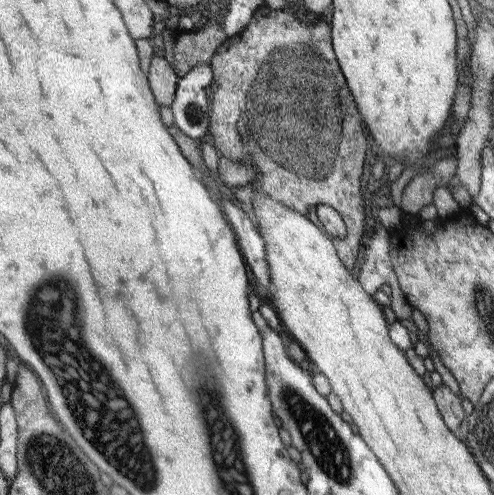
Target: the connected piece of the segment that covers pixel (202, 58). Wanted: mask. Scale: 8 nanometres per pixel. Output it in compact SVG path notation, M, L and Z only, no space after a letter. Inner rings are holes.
M222 22L214 26L204 26L202 30L174 34L174 70L182 78L194 65L210 64L214 53L228 40Z

